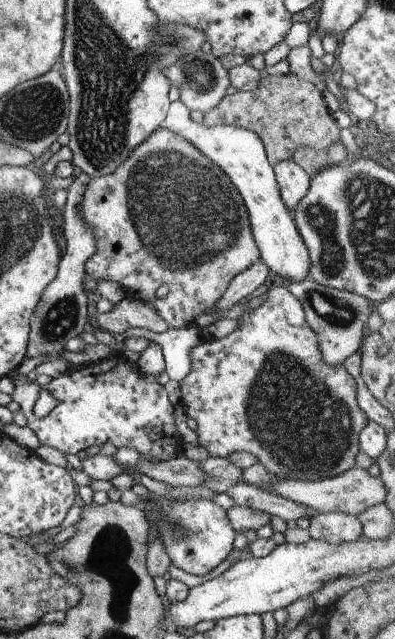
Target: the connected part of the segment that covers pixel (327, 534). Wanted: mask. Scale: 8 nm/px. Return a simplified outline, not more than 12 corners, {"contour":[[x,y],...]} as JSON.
{"contour":[[348,513],[310,517],[312,539],[328,544],[362,536],[358,519]]}

